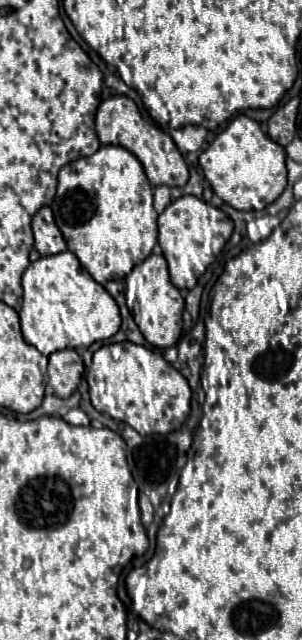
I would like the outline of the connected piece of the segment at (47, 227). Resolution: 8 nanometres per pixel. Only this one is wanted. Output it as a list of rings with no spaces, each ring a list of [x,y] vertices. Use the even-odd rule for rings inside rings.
[[[42,207],[36,213],[36,217],[32,219],[32,231],[36,241],[34,247],[40,255],[56,255],[66,251],[66,241],[54,223],[54,215],[50,207]]]

